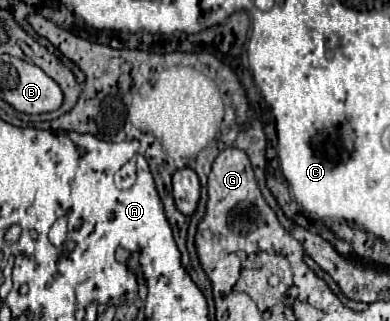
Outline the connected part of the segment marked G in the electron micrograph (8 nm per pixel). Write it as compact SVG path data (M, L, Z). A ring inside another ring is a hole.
M225 149L217 155L209 175L207 191L209 191L207 215L199 223L195 245L197 245L201 265L213 285L213 297L217 301L217 297L223 297L225 291L233 291L233 285L237 283L237 277L241 271L241 261L237 257L237 251L241 247L255 247L257 243L257 239L253 239L251 233L273 233L273 235L289 235L289 233L283 229L277 215L263 199L245 151ZM241 203L247 203L247 213L237 213L237 221L229 221L227 219L229 211L233 211ZM251 203L253 203L253 213L249 209Z

